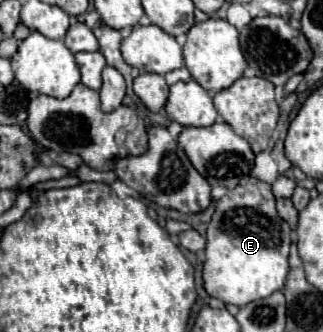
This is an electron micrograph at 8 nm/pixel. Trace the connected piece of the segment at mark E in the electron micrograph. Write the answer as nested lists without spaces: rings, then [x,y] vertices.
[[[245,177],[235,189],[229,189],[215,205],[213,219],[207,227],[207,247],[205,247],[205,263],[203,263],[203,285],[211,297],[221,299],[223,303],[233,303],[243,307],[255,299],[269,297],[275,291],[281,291],[285,285],[285,277],[289,273],[289,245],[291,245],[291,229],[277,215],[275,197],[271,185],[259,181],[255,177]]]

